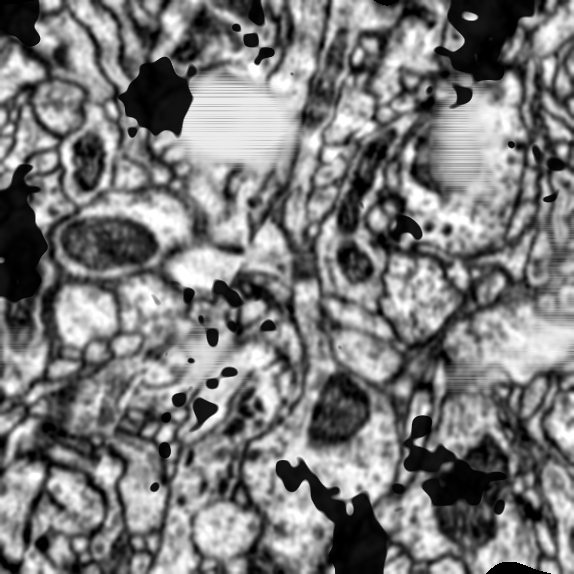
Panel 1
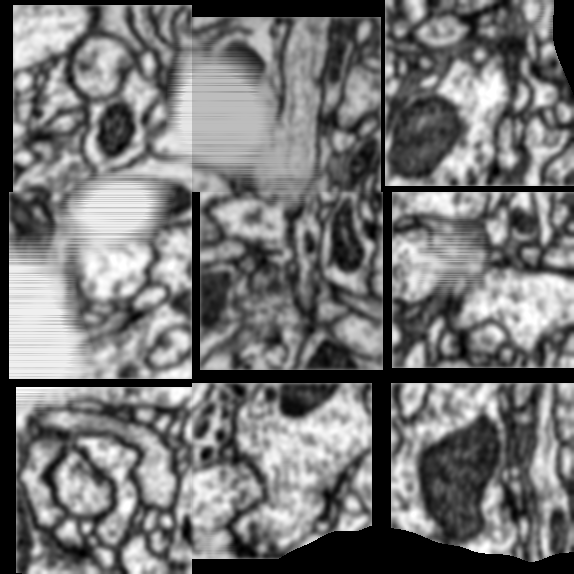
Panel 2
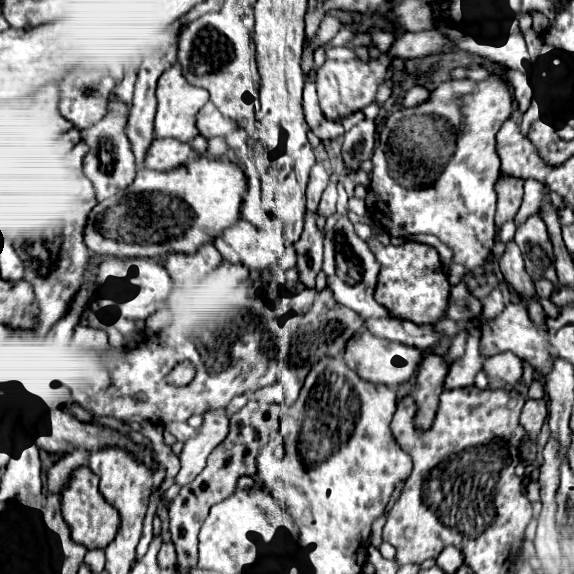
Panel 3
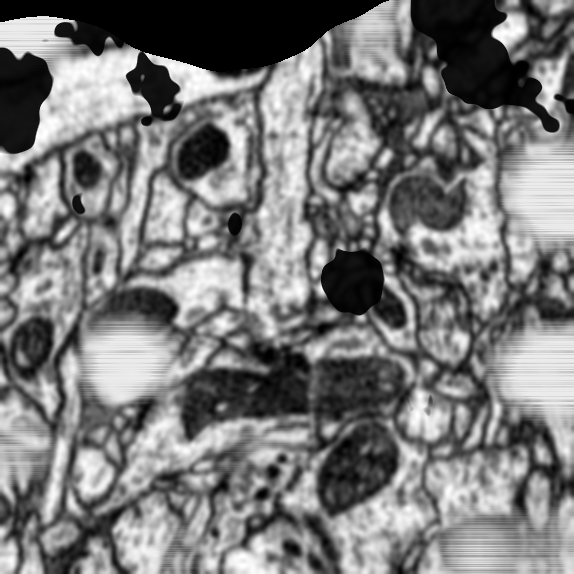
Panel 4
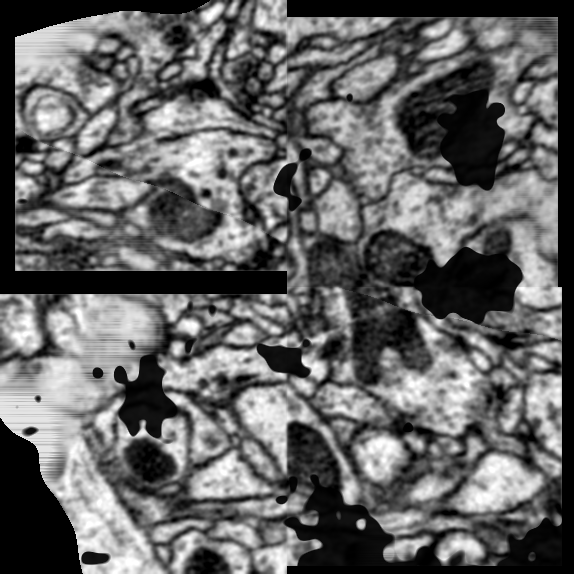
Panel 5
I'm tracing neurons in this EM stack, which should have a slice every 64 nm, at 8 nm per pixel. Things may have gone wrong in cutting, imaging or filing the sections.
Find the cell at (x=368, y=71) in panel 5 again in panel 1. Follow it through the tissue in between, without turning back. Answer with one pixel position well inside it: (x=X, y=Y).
(x=534, y=396)

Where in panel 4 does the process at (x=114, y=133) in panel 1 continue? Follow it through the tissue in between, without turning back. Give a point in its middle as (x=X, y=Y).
(x=104, y=252)

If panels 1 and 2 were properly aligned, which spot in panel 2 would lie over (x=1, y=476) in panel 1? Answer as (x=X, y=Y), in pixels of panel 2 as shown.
(x=27, y=441)

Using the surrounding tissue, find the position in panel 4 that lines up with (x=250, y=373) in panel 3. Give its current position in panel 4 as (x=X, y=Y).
(x=263, y=411)

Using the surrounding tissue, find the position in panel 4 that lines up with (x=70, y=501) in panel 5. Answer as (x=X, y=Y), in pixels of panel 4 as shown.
(x=184, y=68)

